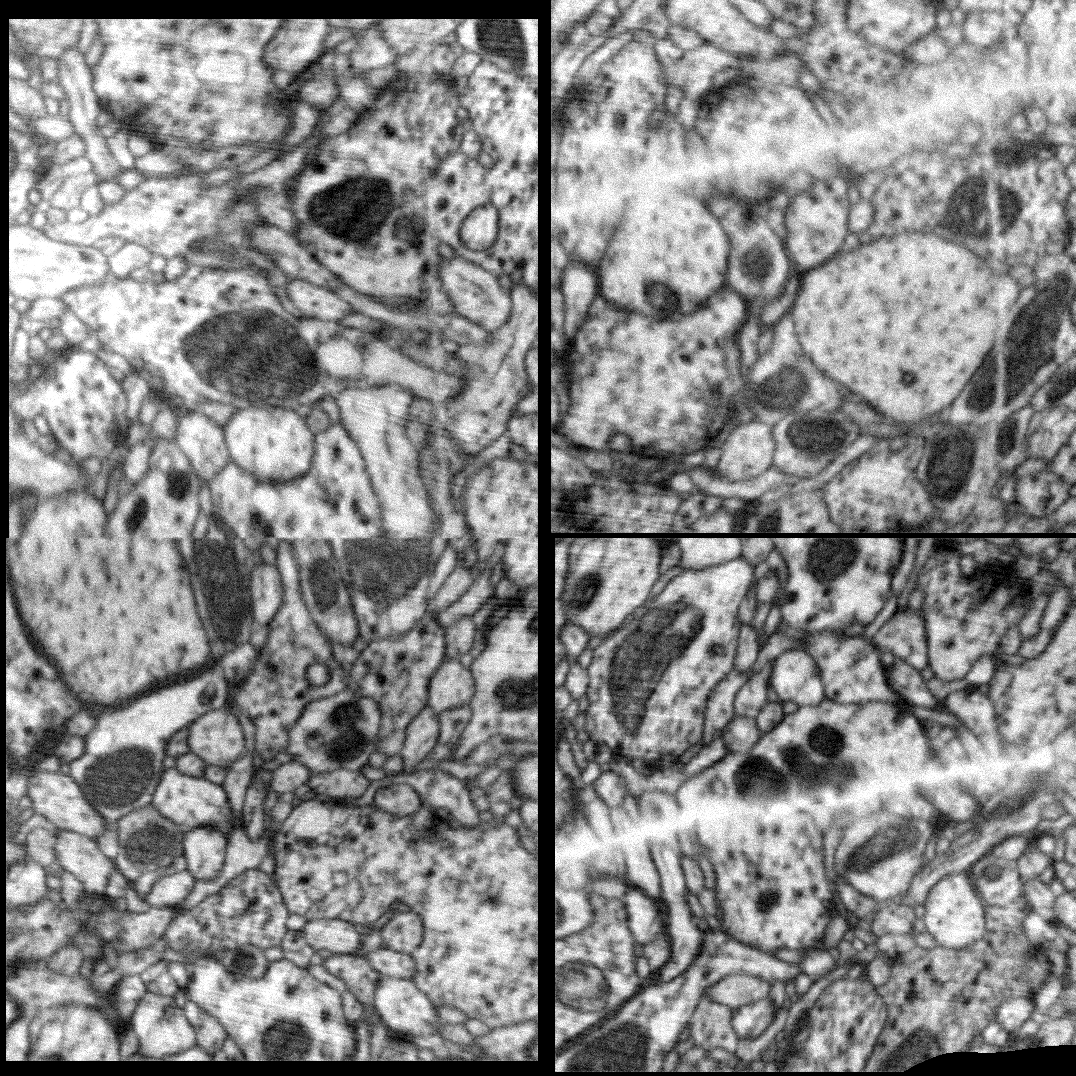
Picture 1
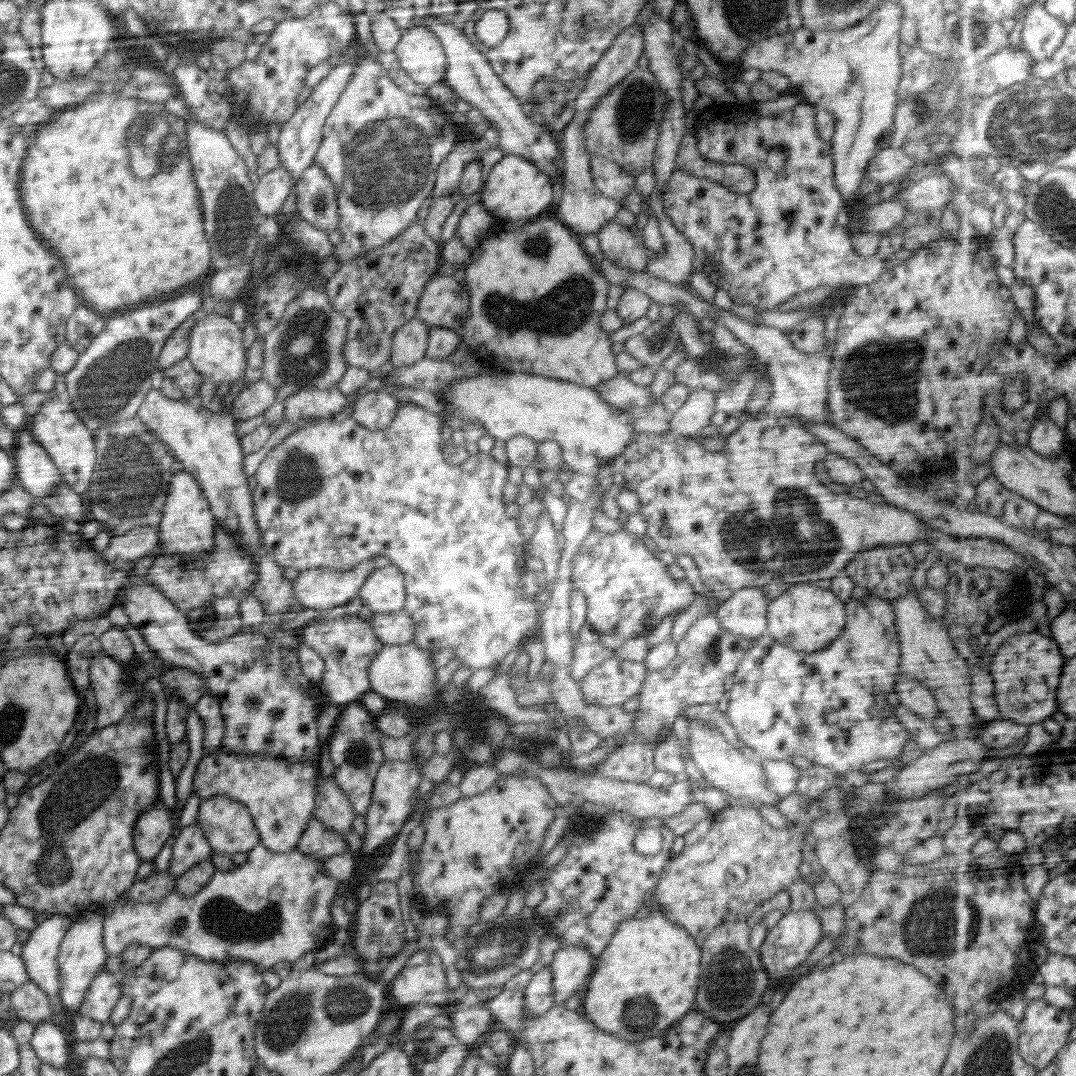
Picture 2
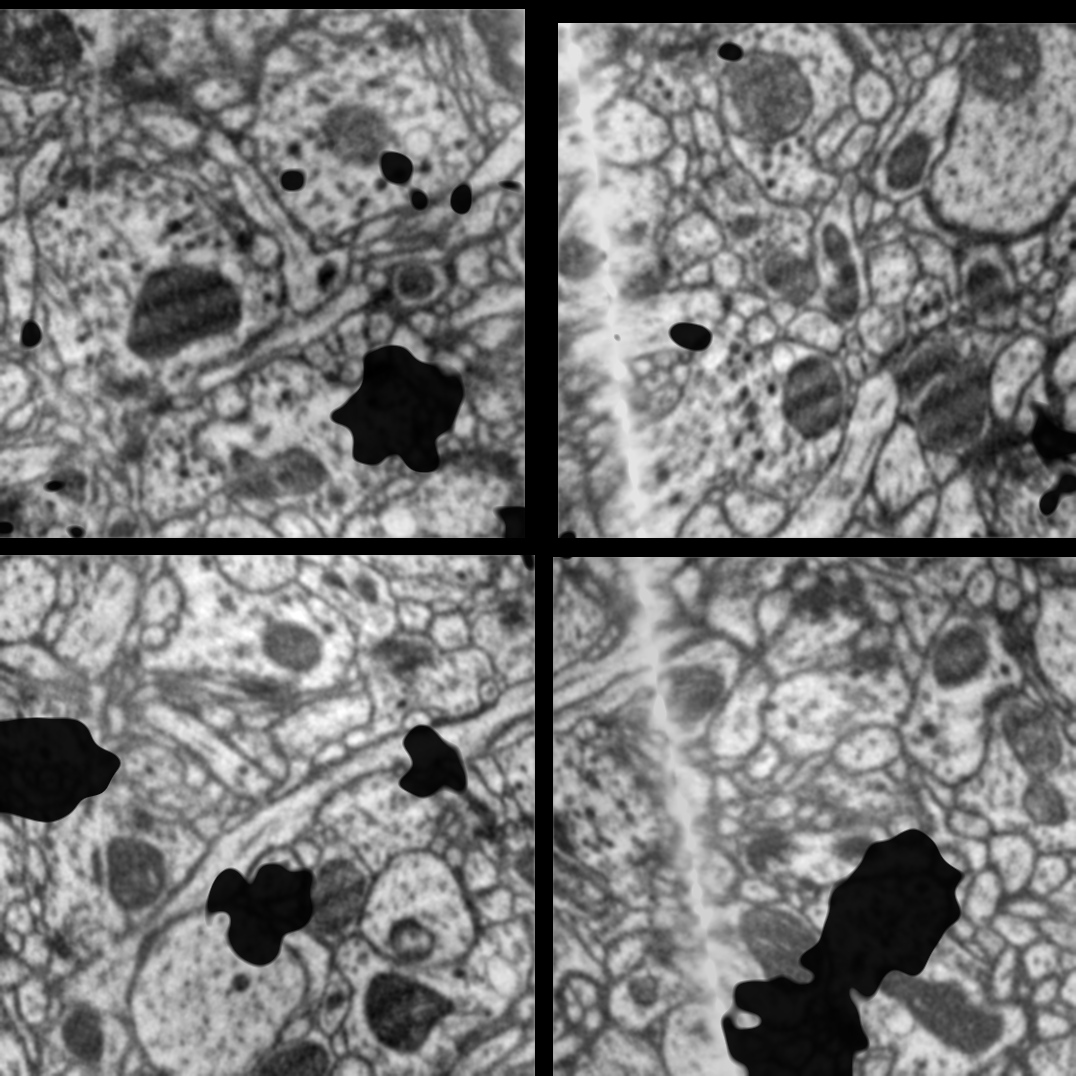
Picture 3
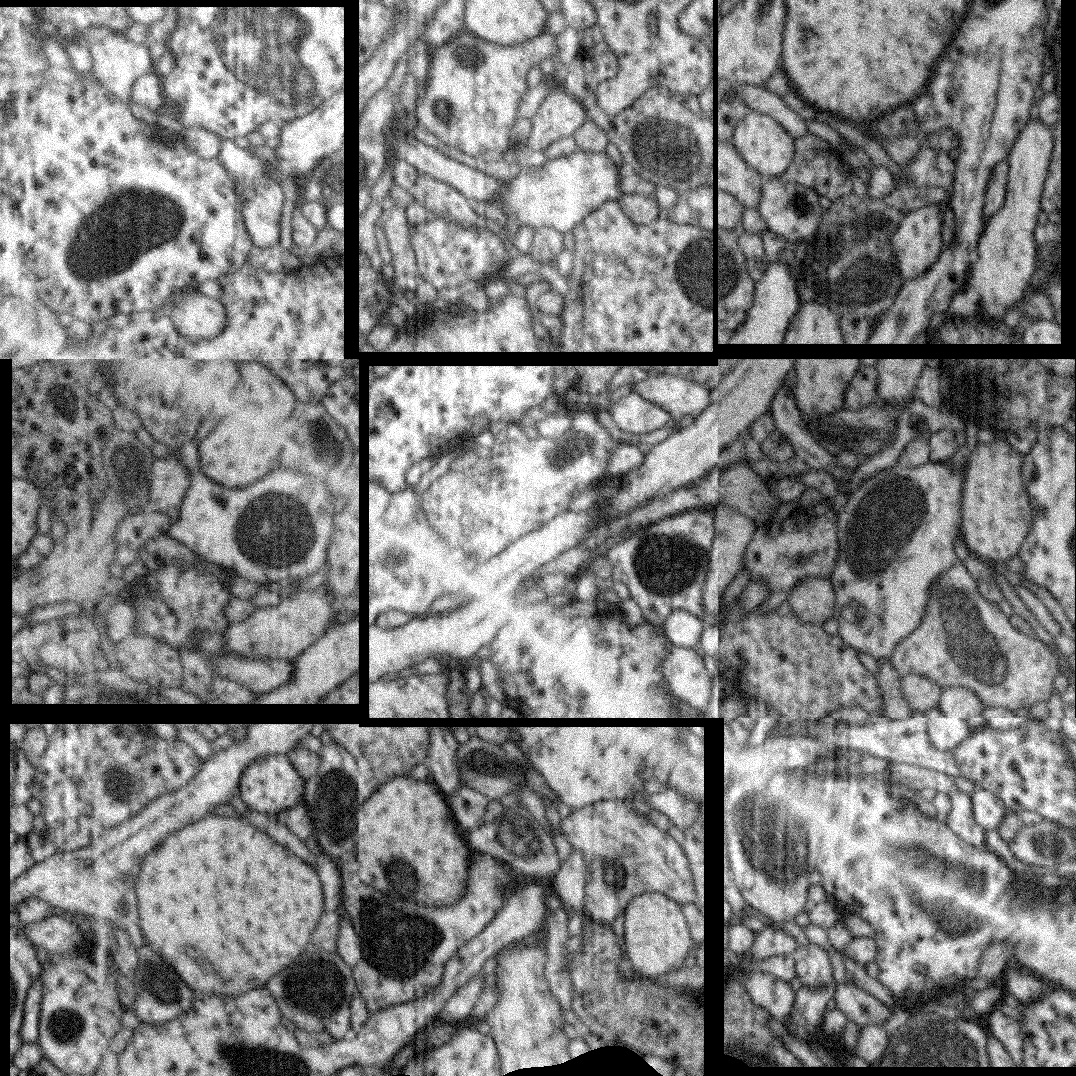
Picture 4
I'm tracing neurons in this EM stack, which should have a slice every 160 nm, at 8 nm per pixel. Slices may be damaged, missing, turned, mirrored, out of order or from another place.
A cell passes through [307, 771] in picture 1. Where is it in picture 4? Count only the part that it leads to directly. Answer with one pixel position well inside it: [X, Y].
[793, 211]

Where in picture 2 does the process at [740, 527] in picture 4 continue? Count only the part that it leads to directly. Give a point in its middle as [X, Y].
[330, 808]

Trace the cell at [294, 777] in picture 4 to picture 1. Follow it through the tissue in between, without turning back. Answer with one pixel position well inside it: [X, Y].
[812, 230]

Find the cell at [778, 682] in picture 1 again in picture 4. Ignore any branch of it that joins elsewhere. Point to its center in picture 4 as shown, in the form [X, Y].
[813, 602]

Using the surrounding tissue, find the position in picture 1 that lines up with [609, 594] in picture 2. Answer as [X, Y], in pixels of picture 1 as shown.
[62, 406]

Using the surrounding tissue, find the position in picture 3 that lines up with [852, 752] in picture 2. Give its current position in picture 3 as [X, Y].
[209, 681]

